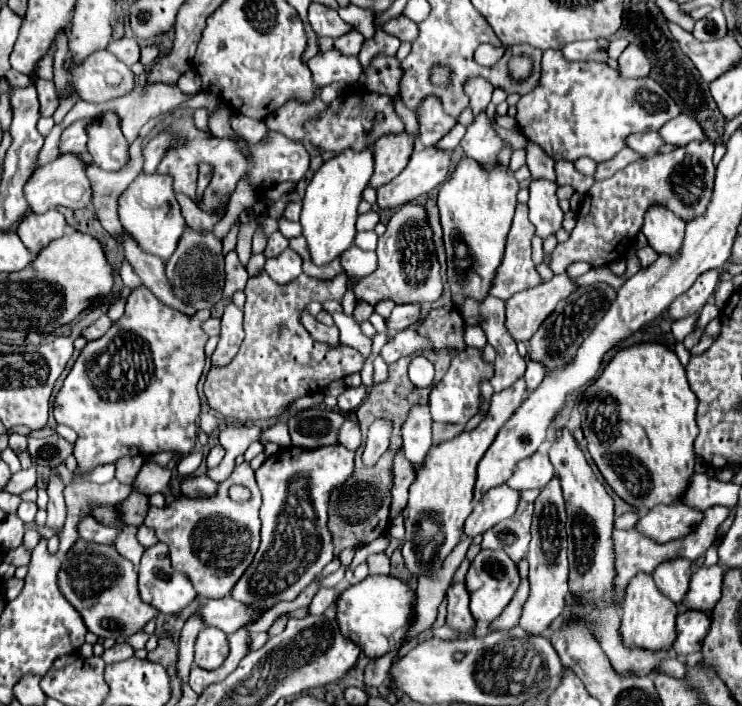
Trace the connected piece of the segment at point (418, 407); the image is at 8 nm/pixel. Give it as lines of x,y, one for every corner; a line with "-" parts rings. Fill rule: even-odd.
414,404
402,424
402,452
410,462
422,462
432,446
430,404

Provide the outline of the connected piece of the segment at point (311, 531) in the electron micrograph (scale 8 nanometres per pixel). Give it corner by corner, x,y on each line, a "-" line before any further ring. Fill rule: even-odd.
286,446
276,454
266,458
266,462
256,470
256,482
262,492
262,508
260,508
260,548
246,568
244,576
232,588
232,598
236,594
260,594
260,608
272,608
280,600
294,600
334,558
334,544
328,532
328,500
334,488
342,488
346,480
354,474
354,452
344,446
324,446
316,450
304,450

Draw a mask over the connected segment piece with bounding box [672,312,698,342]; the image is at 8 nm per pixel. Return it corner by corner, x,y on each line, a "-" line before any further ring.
696,312
694,316
682,318
682,320
678,320
678,322
672,324
672,336
674,336
676,342
682,342
682,340
692,332
692,328
694,328
694,324
696,324
696,318
698,318
698,312

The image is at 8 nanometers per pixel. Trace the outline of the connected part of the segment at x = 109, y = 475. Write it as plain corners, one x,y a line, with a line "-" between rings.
104,464
104,466
96,466
96,470
90,470
90,474
84,474
84,480
88,480
88,482
100,482
100,484
104,484
104,482
110,482
112,478
114,478
114,464

